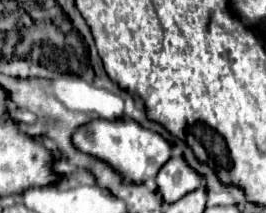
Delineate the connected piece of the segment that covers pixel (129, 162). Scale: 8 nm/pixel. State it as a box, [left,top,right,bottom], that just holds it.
[71,117,171,185]

